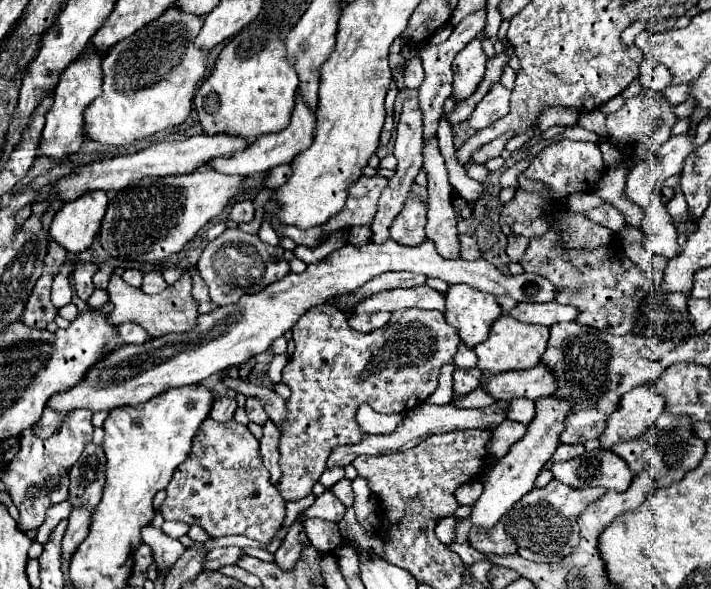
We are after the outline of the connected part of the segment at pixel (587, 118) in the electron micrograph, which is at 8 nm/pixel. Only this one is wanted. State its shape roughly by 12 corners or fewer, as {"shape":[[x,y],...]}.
{"shape":[[598,109],[582,113],[578,125],[608,137],[604,113]]}

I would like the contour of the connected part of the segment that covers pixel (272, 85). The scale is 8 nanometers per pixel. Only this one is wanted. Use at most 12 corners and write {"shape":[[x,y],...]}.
{"shape":[[244,29],[194,105],[204,135],[278,133],[298,77],[278,35]]}

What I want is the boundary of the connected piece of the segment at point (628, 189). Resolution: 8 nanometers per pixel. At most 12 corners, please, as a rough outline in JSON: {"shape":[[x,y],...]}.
{"shape":[[694,135],[670,137],[638,163],[624,197],[644,211],[644,249],[670,259],[678,233],[662,199]]}

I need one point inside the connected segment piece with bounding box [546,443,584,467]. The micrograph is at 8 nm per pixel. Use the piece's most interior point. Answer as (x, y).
(564, 452)

